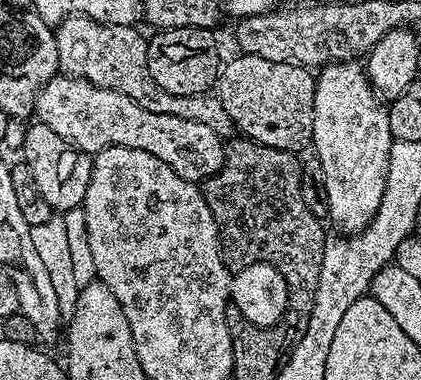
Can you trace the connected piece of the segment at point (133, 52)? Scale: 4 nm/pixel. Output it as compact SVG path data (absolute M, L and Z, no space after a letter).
M74 16L66 18L56 27L57 44L55 47L55 62L62 66L64 73L71 78L82 78L98 86L100 90L114 90L123 96L135 100L152 100L157 95L155 80L151 80L151 68L147 68L146 35L137 31L136 25L109 26L106 22L96 22L90 18Z

